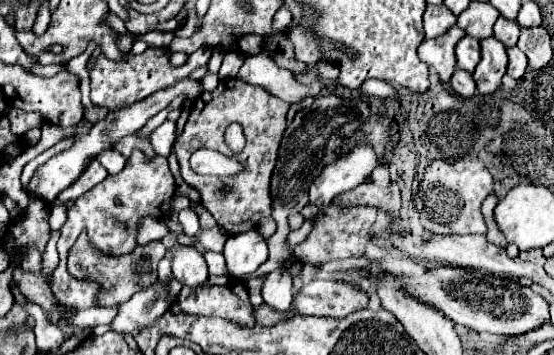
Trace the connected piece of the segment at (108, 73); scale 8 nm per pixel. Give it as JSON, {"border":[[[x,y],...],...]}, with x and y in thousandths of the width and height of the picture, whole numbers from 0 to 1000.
{"border":[[[267,132],[253,155],[235,155],[231,177],[195,172],[188,155],[181,155],[173,172],[173,189],[162,200],[162,251],[166,251],[162,279],[166,279],[166,290],[206,313],[206,307],[220,307],[227,296],[238,296],[253,279],[264,279],[278,256],[310,239],[314,228],[343,211],[357,189],[368,189],[379,166],[379,138],[357,138],[354,149],[347,149],[339,161],[339,172],[329,189],[310,189],[303,177],[303,161],[307,161],[307,144],[285,138],[285,132]]]}

